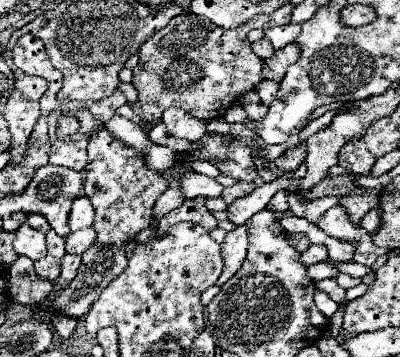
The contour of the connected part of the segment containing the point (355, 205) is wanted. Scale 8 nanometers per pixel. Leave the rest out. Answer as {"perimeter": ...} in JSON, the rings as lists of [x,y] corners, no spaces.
{"perimeter":[[[372,189],[372,191],[368,191],[368,193],[364,193],[364,195],[344,197],[344,199],[342,199],[342,205],[344,205],[344,209],[346,209],[346,212],[350,215],[352,222],[360,223],[362,215],[364,215],[366,211],[370,211],[372,207],[378,207],[378,191]]]}

